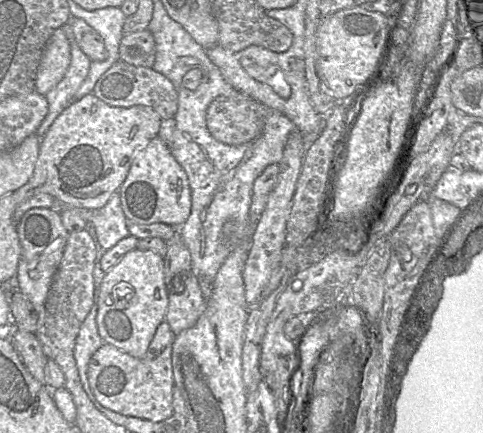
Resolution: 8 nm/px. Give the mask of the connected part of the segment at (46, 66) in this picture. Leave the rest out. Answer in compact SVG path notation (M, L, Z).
M62 28L46 43L38 65L35 91L46 95L65 76L71 61L70 43Z

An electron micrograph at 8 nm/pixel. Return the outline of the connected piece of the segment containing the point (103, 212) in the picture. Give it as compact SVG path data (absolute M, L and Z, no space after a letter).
M119 191L111 195L104 207L93 210L92 224L104 251L110 250L119 241L130 235Z

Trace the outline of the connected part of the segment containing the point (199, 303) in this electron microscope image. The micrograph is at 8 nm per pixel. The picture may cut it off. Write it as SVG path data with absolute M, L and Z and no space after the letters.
M194 272L181 273L173 279L176 278L181 278L184 289L181 293L169 292L169 305L165 316L165 322L175 336L196 324L206 310L207 301Z

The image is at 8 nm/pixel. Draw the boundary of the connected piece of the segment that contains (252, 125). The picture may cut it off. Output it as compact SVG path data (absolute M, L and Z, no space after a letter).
M243 93L218 96L207 108L206 126L212 137L223 144L245 144L261 134L266 108Z

